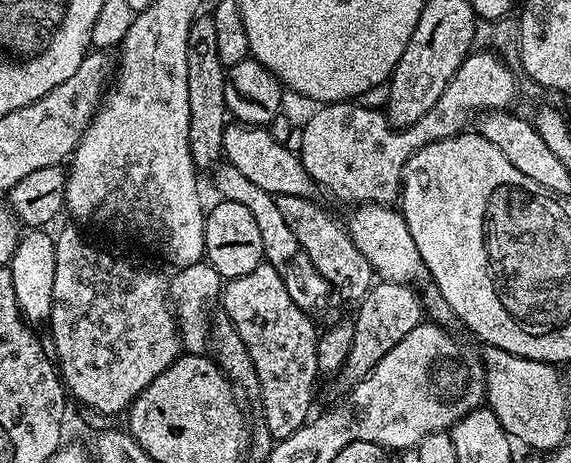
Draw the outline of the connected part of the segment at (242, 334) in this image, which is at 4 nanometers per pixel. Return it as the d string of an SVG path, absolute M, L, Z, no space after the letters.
M264 262L255 266L251 274L225 280L219 304L225 307L222 308L224 313L251 354L251 362L257 371L259 401L265 407L264 427L268 428L274 441L295 434L295 430L304 426L311 416L309 407L313 404L313 387L319 379L319 328L309 321L310 313L291 302L291 294L287 294L283 278L279 278L277 271Z

